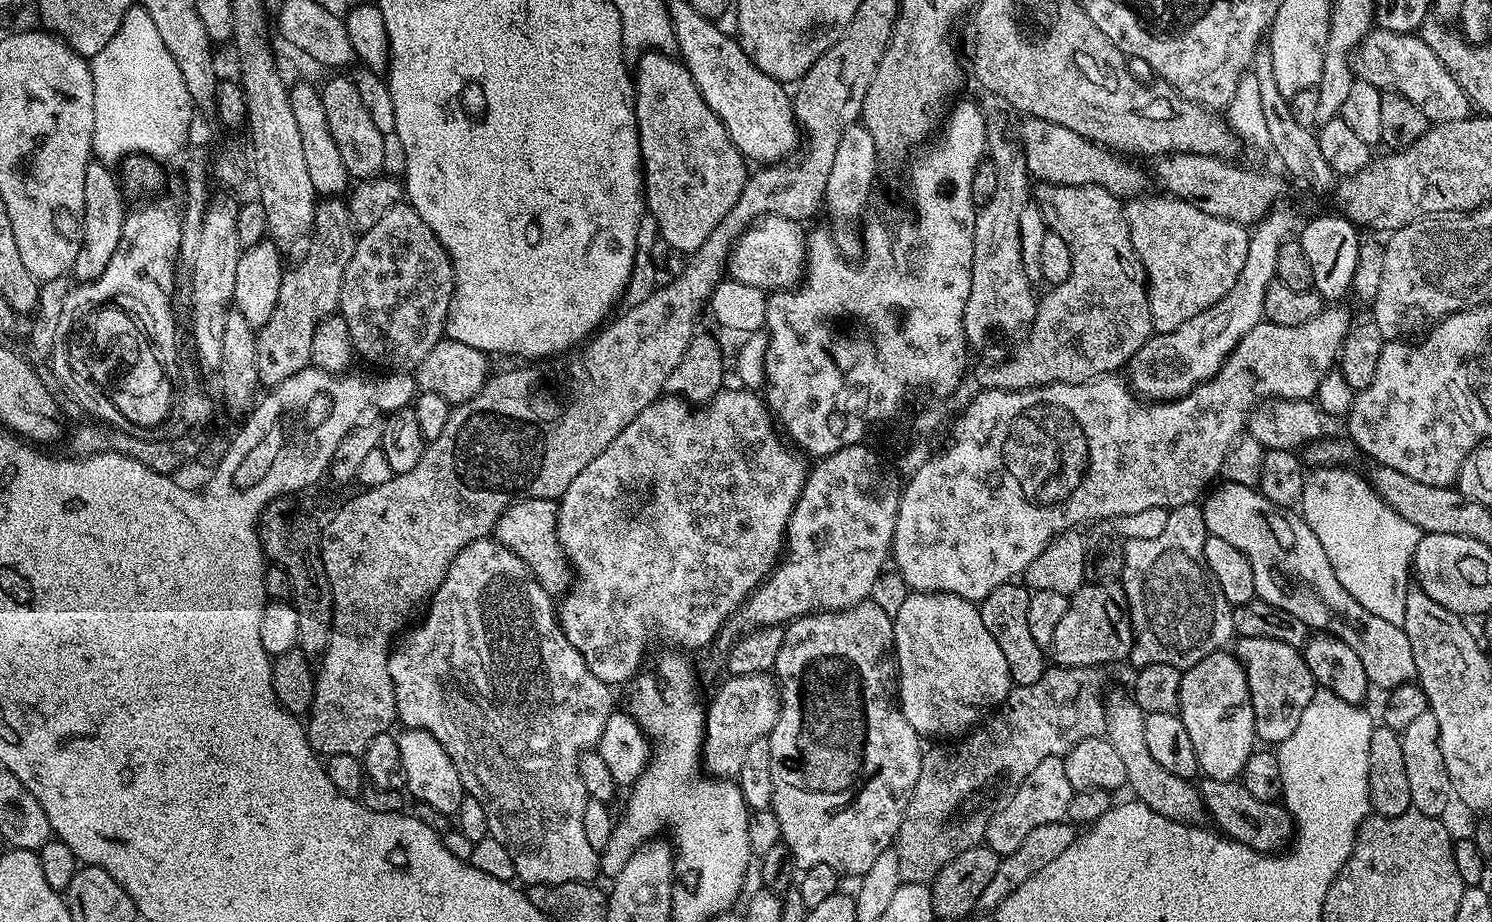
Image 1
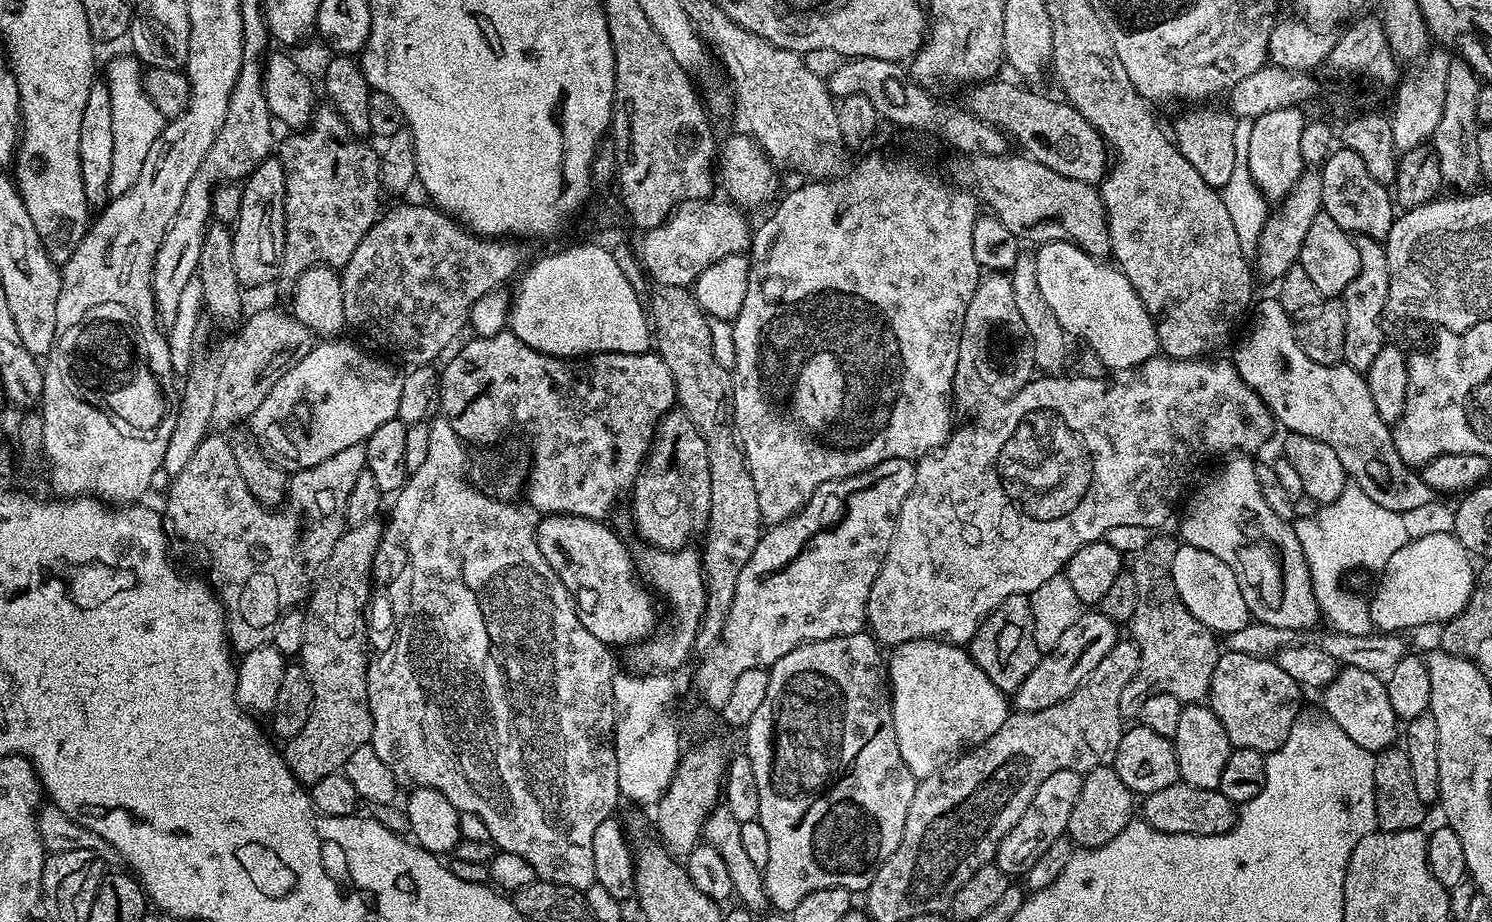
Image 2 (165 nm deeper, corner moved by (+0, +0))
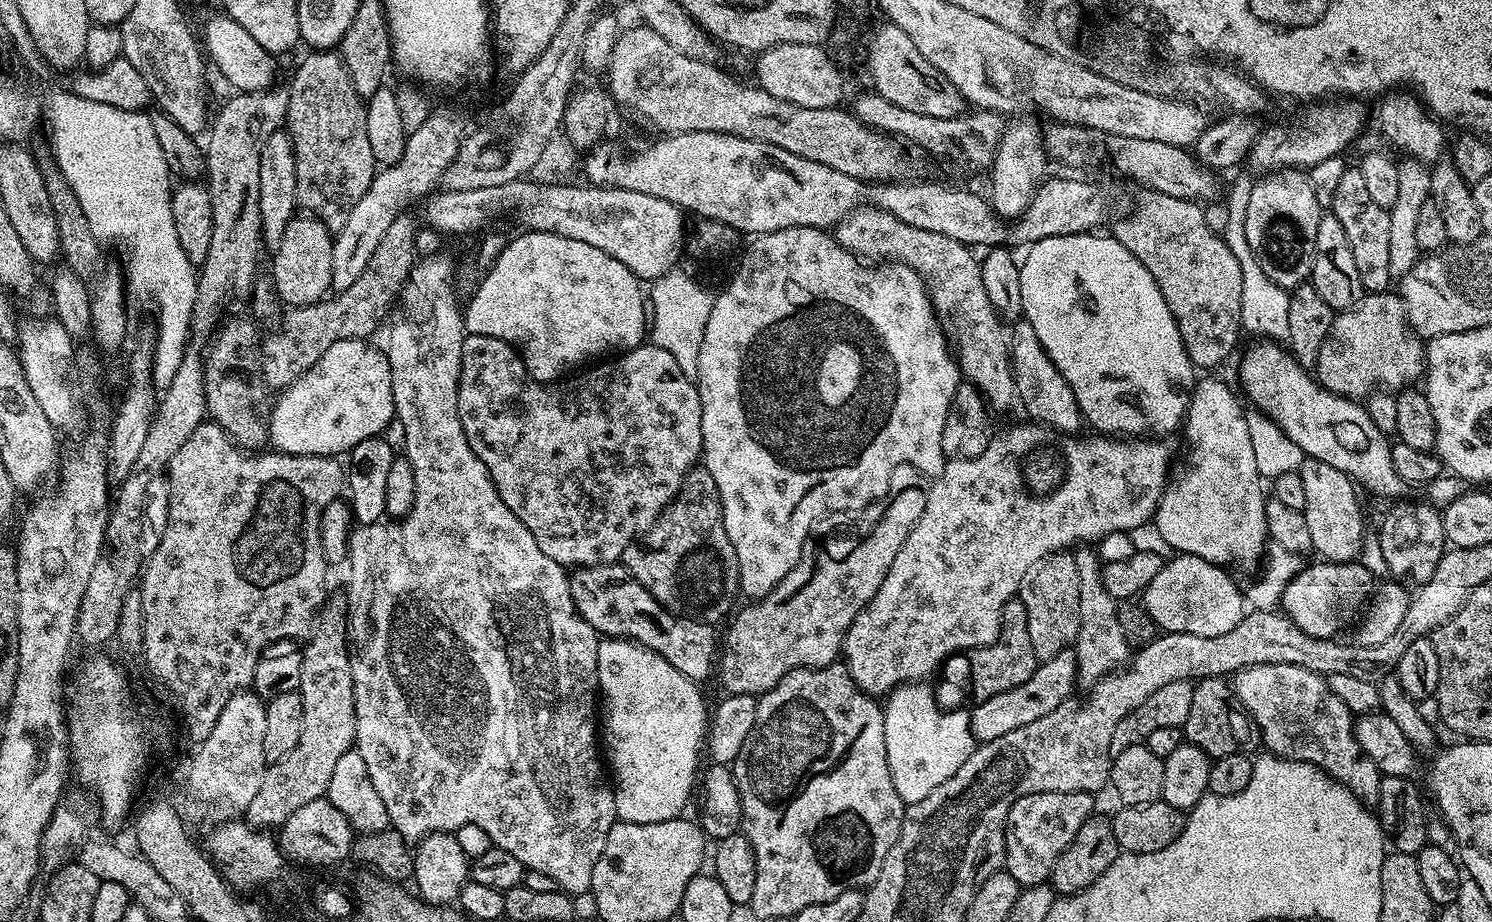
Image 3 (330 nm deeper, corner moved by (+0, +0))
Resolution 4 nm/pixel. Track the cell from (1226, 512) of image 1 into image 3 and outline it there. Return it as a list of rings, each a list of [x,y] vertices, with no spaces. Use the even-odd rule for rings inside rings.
[[[1213,375],[1199,377],[1189,397],[1182,433],[1186,440],[1184,456],[1173,465],[1154,517],[1154,528],[1172,548],[1196,556],[1206,564],[1252,564],[1263,557],[1268,544],[1265,518],[1266,492],[1262,490],[1260,471],[1251,445],[1248,417],[1237,396]]]

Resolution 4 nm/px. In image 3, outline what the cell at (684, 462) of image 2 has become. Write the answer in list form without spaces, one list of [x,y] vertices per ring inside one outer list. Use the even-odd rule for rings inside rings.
[[[697,467],[684,477],[684,485],[672,503],[642,539],[628,547],[626,567],[673,614],[715,625],[716,620],[733,611],[732,603],[740,592],[738,558],[726,534],[718,486],[714,486],[714,478],[704,467]]]

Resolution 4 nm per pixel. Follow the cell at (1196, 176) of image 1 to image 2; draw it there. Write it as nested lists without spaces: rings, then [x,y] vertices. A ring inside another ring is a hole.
[[[993,78],[969,87],[967,111],[980,120],[995,124],[1001,132],[1021,144],[1023,151],[1042,166],[1074,178],[1078,182],[1096,186],[1108,174],[1110,149],[1104,137],[1073,104],[1063,99],[1051,100],[1040,92],[1019,88],[1008,80]]]

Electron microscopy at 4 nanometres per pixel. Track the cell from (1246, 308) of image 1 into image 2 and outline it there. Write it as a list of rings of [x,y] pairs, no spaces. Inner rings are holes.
[[[1305,170],[1298,182],[1288,191],[1288,195],[1279,201],[1280,208],[1269,215],[1256,247],[1254,268],[1268,280],[1279,281],[1297,263],[1302,250],[1302,242],[1306,238],[1306,230],[1310,230],[1310,222],[1322,211],[1322,178],[1319,171]]]

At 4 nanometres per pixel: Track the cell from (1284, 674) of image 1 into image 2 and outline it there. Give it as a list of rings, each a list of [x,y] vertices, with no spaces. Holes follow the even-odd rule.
[[[1224,650],[1216,657],[1214,678],[1208,687],[1206,700],[1222,722],[1233,748],[1249,748],[1267,754],[1281,748],[1295,726],[1301,715],[1300,695],[1300,685],[1290,678],[1290,674],[1286,674],[1286,670],[1282,670],[1282,666],[1276,664],[1275,659]]]

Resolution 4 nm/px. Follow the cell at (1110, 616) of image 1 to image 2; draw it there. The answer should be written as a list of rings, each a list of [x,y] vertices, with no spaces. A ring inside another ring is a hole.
[[[1098,610],[1081,611],[1078,622],[1074,622],[1074,626],[1070,626],[1070,630],[1062,634],[1058,646],[1043,653],[1038,666],[1030,670],[1030,678],[1026,678],[1022,686],[1018,686],[1014,693],[1015,711],[1037,712],[1046,710],[1046,706],[1062,702],[1075,688],[1084,683],[1085,678],[1098,666],[1098,662],[1102,662],[1102,658],[1110,654],[1118,639],[1116,632],[1118,625],[1110,618],[1106,618],[1106,614]]]

